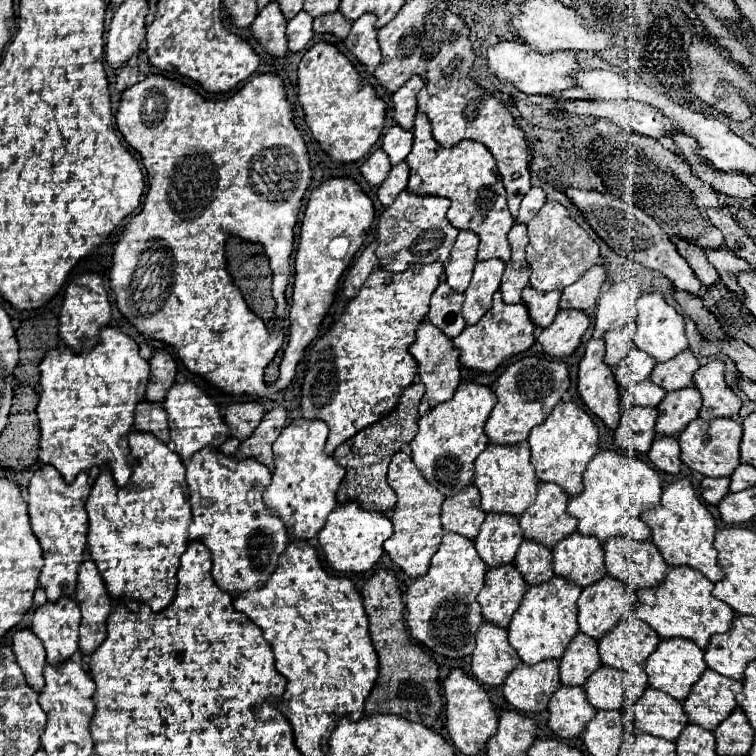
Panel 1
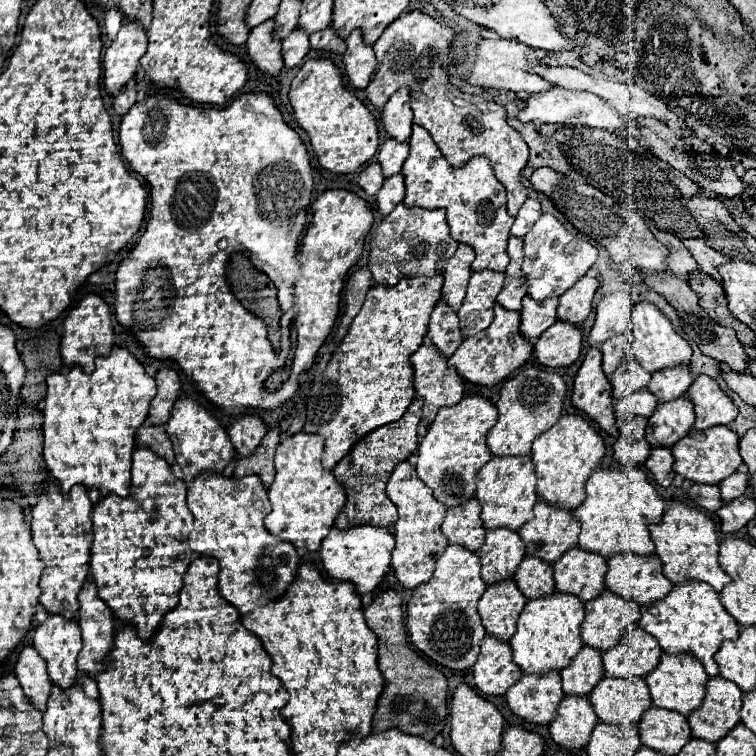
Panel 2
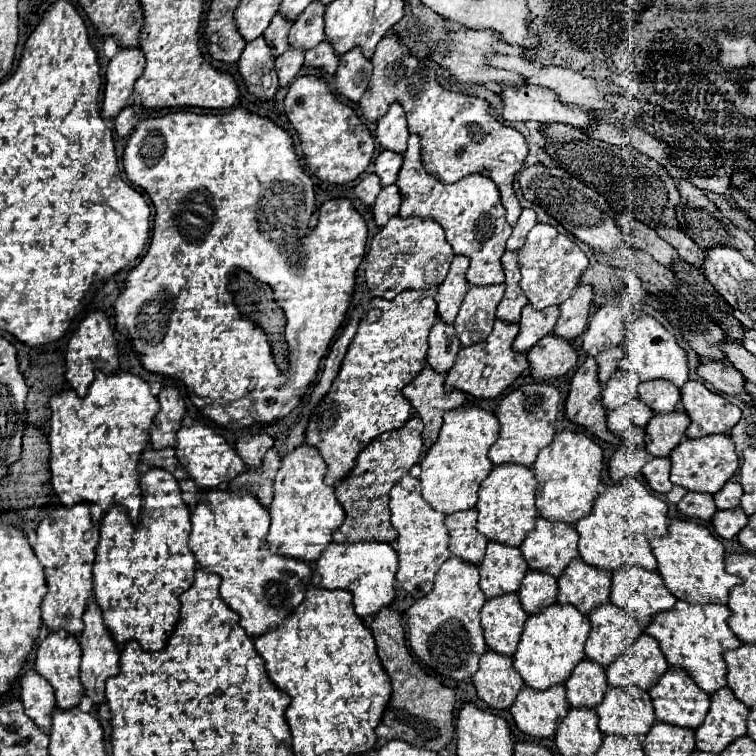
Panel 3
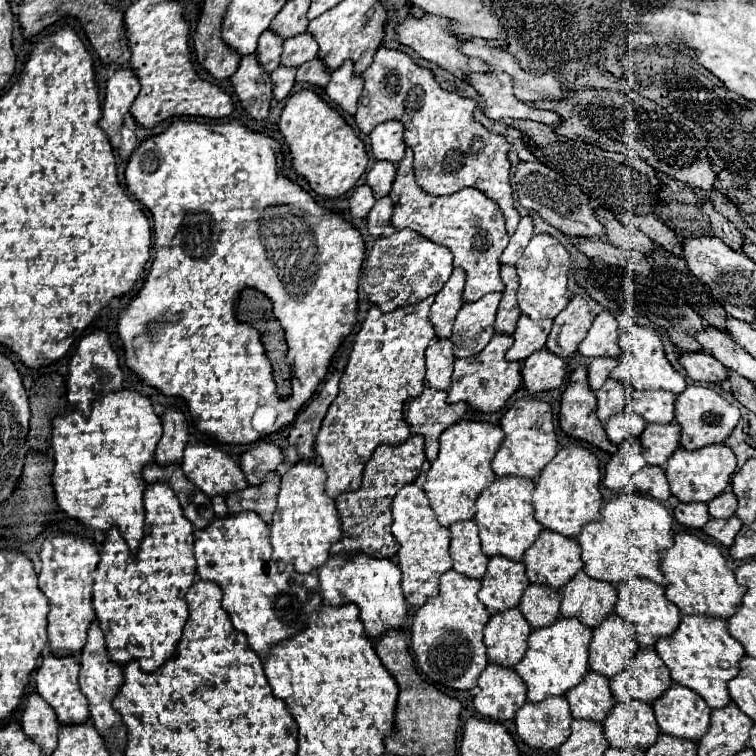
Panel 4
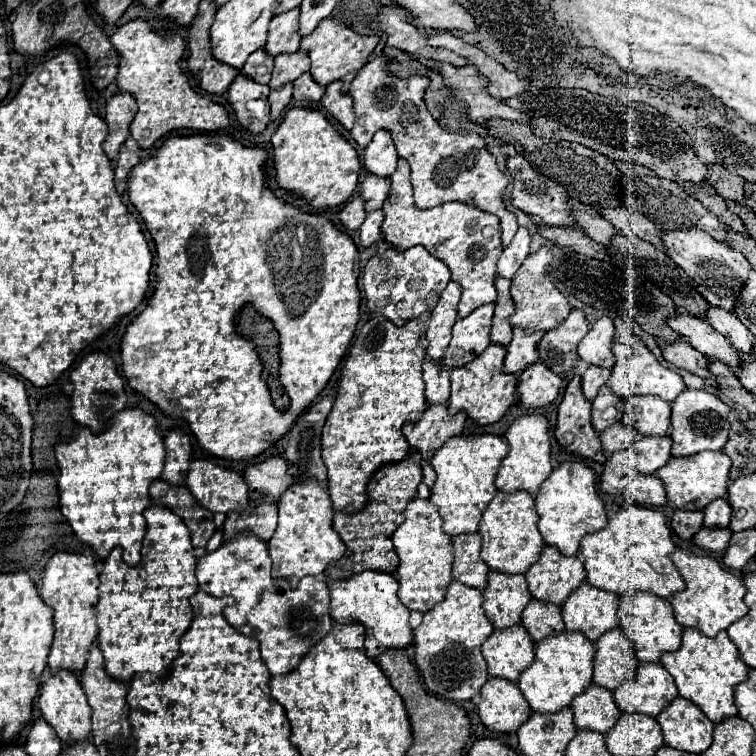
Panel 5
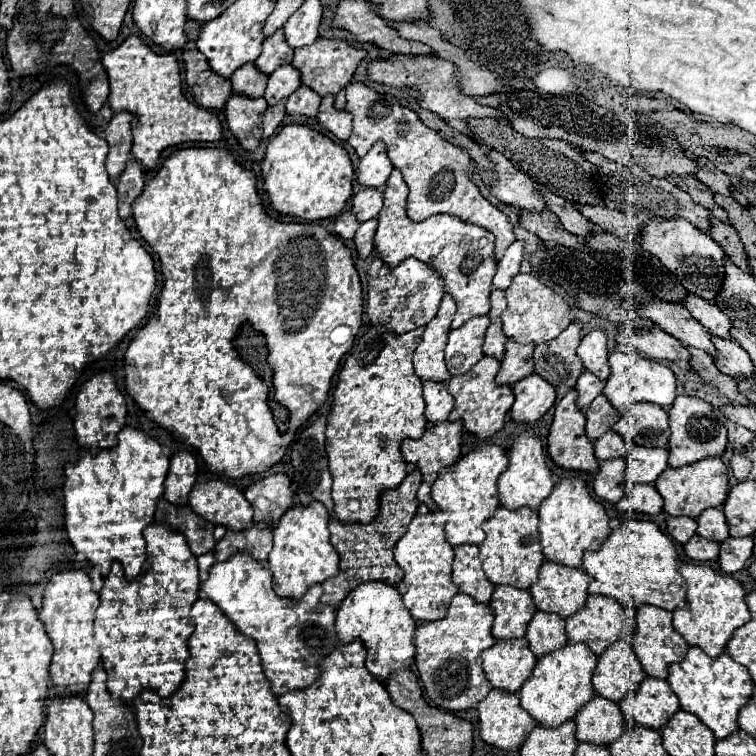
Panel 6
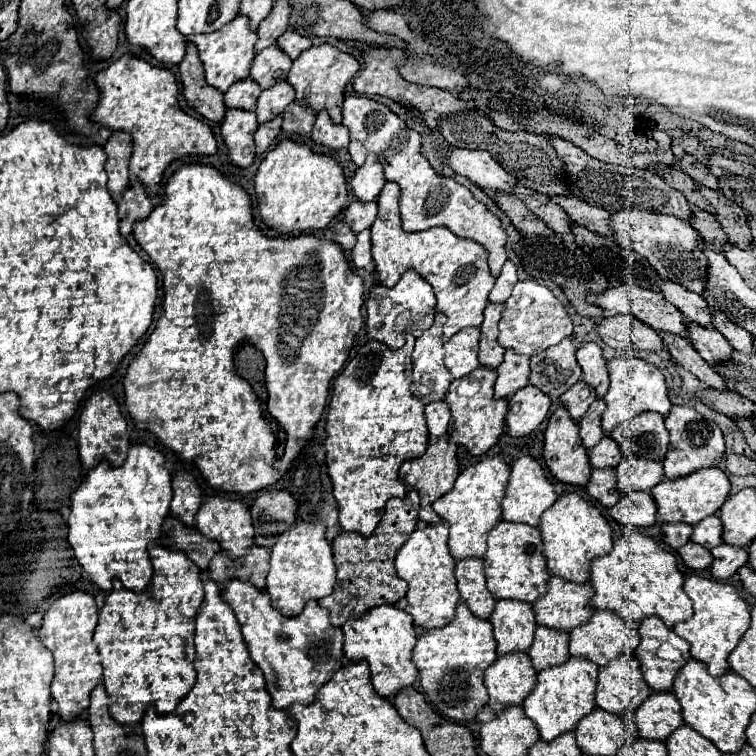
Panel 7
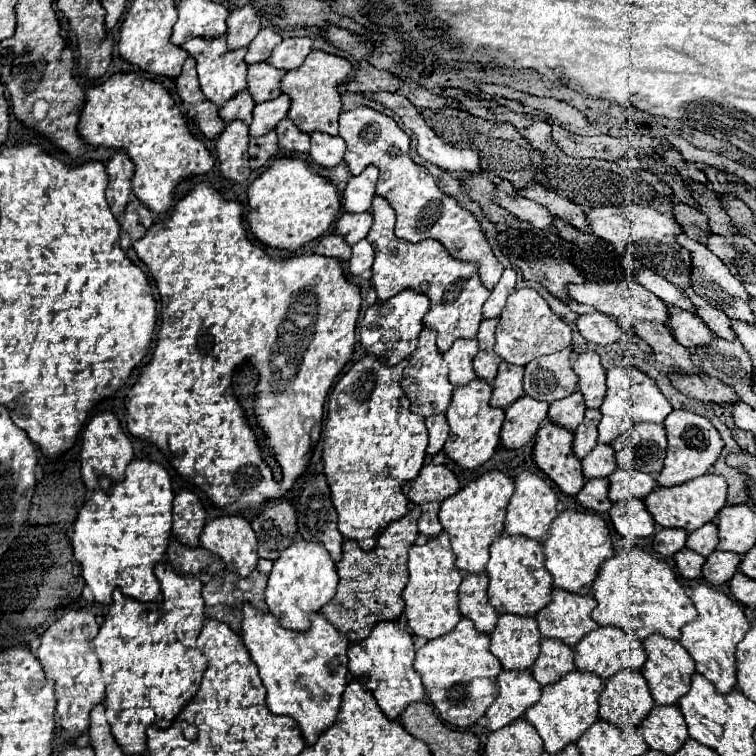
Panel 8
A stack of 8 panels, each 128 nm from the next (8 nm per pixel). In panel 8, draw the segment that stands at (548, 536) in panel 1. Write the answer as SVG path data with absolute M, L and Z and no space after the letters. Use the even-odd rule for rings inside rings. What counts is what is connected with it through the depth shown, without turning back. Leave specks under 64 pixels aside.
M554 588L552 602L536 616L542 638L556 638L574 648L578 640L598 628L598 624L592 620L594 608L596 600L592 596L568 594Z

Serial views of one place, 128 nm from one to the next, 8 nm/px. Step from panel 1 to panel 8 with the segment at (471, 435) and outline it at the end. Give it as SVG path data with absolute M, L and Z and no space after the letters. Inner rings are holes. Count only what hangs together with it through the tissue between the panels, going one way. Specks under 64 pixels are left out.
M494 470L478 480L470 482L466 488L462 488L458 494L450 496L450 500L444 500L440 504L438 520L442 528L450 534L452 550L456 554L456 566L464 572L486 572L488 562L488 548L504 532L504 512L512 498L514 482L506 474Z

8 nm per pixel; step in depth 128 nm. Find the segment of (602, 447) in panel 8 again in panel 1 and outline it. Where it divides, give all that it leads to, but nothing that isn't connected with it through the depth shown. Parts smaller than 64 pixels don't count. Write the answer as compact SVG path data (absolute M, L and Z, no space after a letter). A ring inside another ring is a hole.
M644 380L642 384L636 384L622 394L622 410L632 408L632 406L652 406L652 408L656 408L656 404L660 404L664 394L666 392L662 392L662 388L658 388L654 382Z

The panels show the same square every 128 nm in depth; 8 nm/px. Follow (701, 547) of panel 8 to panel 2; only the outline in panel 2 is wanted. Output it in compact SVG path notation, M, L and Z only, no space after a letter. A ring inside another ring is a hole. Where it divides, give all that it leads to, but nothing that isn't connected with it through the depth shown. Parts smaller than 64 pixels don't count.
M734 472L734 476L728 476L726 480L722 480L720 484L720 496L724 502L732 502L738 496L742 496L746 492L746 484L748 484L748 476Z

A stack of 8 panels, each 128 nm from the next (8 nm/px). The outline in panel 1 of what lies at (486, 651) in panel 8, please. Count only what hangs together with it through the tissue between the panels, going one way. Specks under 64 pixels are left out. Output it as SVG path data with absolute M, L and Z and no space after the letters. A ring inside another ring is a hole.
M446 532L438 552L432 556L428 574L424 574L422 578L416 578L408 586L408 592L406 592L408 618L406 618L406 622L410 628L410 636L440 656L446 656L446 658L470 656L474 652L474 636L484 622L484 618L480 614L480 604L476 602L476 594L482 590L482 584L484 584L484 576L486 576L486 564L482 564L482 558L478 556L474 542L462 538L454 532Z

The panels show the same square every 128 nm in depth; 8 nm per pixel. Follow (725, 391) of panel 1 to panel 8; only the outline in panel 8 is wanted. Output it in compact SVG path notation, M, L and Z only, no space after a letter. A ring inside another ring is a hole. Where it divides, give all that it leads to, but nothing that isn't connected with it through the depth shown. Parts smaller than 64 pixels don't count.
M688 410L670 412L664 420L664 428L666 428L666 436L668 436L668 452L666 452L664 468L656 480L658 486L662 486L662 488L678 486L678 484L694 480L698 476L704 476L714 466L714 462L718 460L718 456L724 448L718 430L706 418L702 418L694 412L688 412Z

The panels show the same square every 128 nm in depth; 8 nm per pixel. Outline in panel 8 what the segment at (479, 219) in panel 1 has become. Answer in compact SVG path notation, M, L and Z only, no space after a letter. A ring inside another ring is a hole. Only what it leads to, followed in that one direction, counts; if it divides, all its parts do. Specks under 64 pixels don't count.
M380 196L374 198L370 214L374 224L366 240L376 254L370 282L378 294L378 302L386 302L402 290L416 290L430 296L430 310L422 324L424 328L436 330L436 346L440 354L444 354L458 338L476 338L482 322L482 306L490 296L490 290L482 288L476 268L472 264L462 264L462 260L454 260L438 240L422 240L422 244L406 244L404 240L398 240L394 236L394 210Z

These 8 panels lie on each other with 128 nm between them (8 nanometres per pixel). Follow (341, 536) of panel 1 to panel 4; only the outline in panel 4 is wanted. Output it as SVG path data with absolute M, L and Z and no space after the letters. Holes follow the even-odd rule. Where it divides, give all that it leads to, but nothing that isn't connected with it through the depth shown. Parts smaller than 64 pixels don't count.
M362 554L350 560L346 560L344 556L330 556L328 562L318 570L318 578L326 604L356 604L360 608L360 620L364 624L368 638L376 640L384 632L392 628L400 630L404 626L408 616L408 604L400 588L400 568L392 560L374 560Z

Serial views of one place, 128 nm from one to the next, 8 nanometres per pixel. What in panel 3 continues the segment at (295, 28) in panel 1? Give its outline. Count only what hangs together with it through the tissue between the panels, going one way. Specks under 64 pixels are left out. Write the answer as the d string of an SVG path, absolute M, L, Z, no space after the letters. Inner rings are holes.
M284 52L276 58L276 72L278 72L278 86L288 86L300 72L304 64L304 52Z

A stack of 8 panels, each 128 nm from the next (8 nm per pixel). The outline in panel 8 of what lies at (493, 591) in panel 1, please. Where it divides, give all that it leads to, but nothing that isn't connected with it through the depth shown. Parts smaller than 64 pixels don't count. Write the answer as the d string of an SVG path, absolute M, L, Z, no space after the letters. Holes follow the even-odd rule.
M500 672L498 676L500 694L494 704L486 710L488 732L496 732L518 718L540 700L540 684L534 680L532 672Z

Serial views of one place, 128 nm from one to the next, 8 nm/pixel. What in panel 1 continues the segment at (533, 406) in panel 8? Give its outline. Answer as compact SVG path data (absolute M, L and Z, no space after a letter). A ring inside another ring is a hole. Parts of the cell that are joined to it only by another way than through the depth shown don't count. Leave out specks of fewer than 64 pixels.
M560 310L554 322L540 332L538 342L542 344L546 354L554 358L564 358L578 348L582 334L586 332L588 326L590 326L590 320L584 312Z

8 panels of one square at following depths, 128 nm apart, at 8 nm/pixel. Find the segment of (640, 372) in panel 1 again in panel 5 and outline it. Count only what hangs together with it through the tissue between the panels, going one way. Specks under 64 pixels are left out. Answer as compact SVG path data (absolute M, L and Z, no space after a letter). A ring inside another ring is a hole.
M602 386L596 400L592 402L592 428L596 432L602 432L608 426L620 422L622 414L624 414L624 400L618 394L610 392L610 388Z

